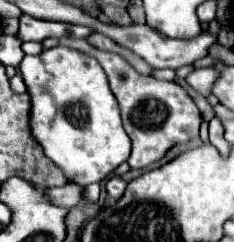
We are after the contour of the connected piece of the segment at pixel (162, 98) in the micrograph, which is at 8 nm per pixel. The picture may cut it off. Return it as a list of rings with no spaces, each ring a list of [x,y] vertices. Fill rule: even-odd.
[[[61,38],[61,44],[81,50],[85,54],[91,54],[103,66],[103,70],[109,78],[109,84],[111,84],[111,92],[115,94],[119,108],[121,108],[123,128],[133,142],[133,150],[127,160],[131,168],[145,168],[145,166],[157,162],[159,158],[163,158],[163,154],[173,144],[189,142],[191,138],[199,136],[201,114],[199,114],[199,108],[195,106],[195,102],[191,100],[191,96],[185,92],[185,88],[181,88],[175,82],[165,82],[165,80],[157,80],[153,76],[143,76],[123,56],[93,48],[85,38]]]

